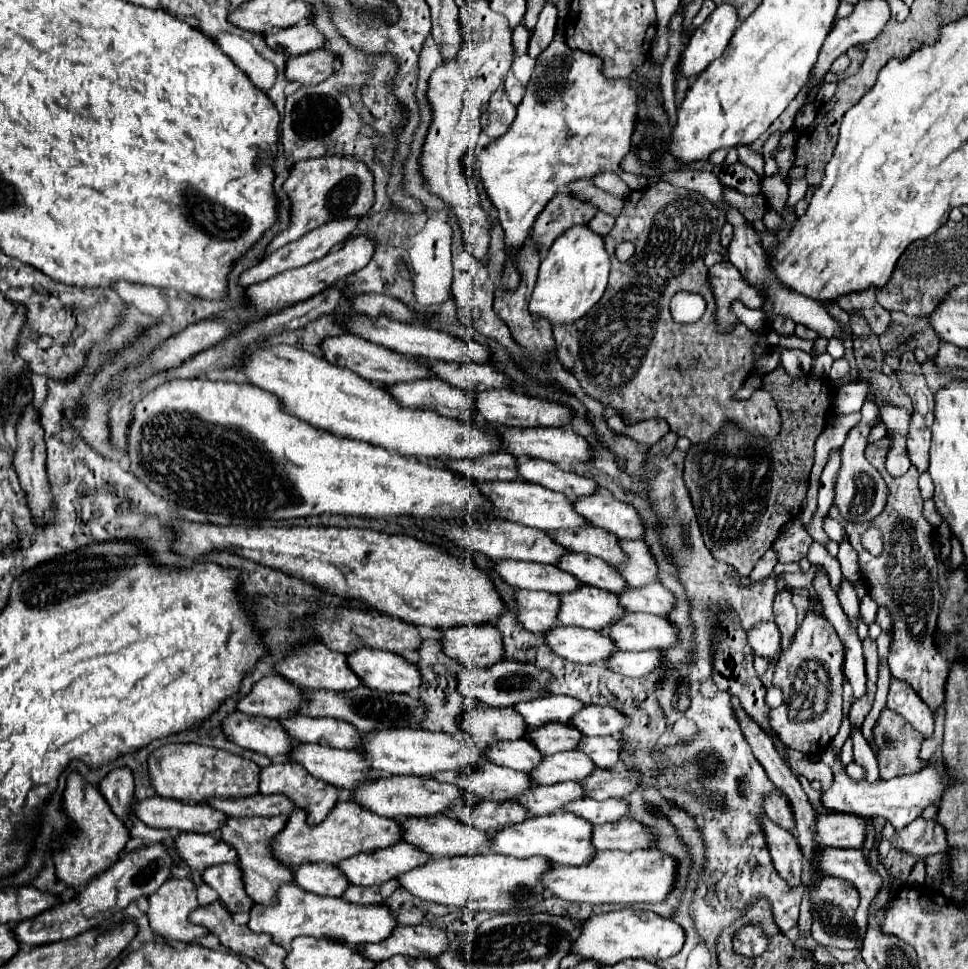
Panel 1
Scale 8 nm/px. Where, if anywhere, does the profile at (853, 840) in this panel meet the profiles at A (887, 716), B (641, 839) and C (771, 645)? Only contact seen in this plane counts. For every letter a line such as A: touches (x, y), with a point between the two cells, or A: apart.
A: apart
B: apart
C: apart

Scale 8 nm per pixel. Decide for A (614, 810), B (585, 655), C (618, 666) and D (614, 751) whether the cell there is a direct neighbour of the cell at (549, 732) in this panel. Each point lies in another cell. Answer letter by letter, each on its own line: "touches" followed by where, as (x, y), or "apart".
A: apart
B: apart
C: apart
D: touches (578, 743)

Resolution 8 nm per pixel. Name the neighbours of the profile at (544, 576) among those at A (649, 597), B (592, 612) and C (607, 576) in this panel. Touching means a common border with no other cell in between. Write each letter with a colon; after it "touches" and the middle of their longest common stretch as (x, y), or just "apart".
A: apart
B: touches (570, 590)
C: touches (568, 573)

